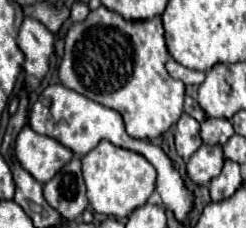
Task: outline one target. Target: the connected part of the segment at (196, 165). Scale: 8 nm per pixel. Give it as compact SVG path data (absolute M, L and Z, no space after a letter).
M203 143L187 161L187 173L197 185L207 185L223 169L225 157L221 145Z

